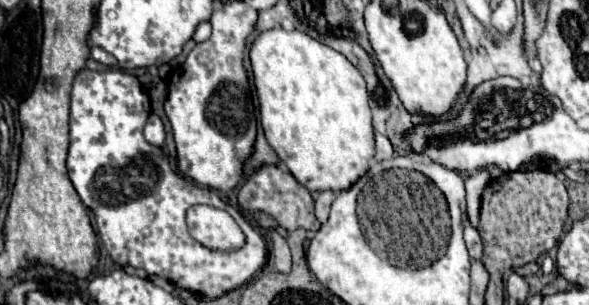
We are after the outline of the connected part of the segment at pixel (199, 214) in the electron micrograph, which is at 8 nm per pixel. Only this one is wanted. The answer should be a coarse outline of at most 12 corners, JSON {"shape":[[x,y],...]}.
{"shape":[[192,206],[190,236],[210,250],[246,242],[236,220],[212,206]]}

